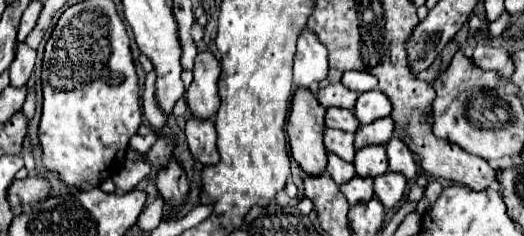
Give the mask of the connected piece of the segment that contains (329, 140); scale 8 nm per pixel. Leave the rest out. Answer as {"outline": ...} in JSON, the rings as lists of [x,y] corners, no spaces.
{"outline":[[[326,128],[324,130],[324,146],[328,152],[334,152],[336,156],[340,156],[342,160],[346,162],[352,162],[354,160],[354,134],[350,132],[342,132],[342,130],[332,130],[332,128]]]}

